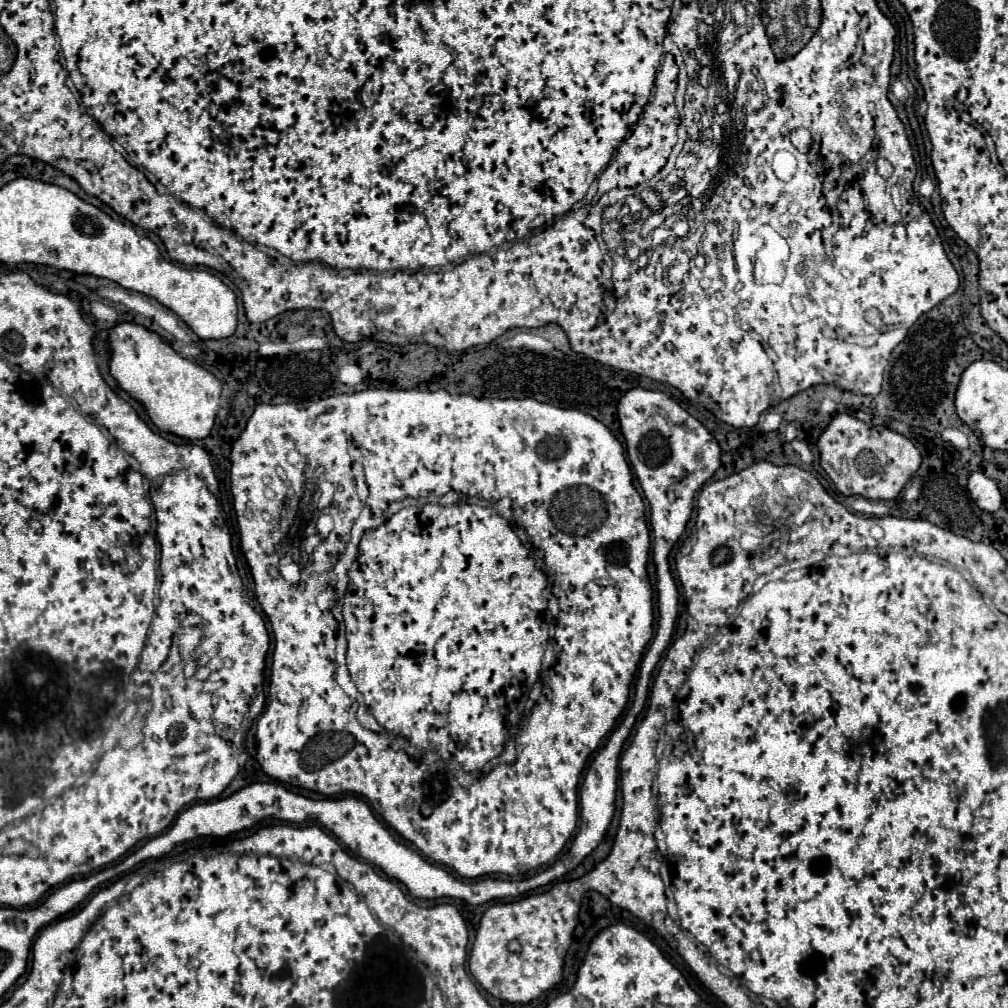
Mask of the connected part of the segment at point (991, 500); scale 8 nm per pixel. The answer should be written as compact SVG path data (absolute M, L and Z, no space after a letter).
M971 473L969 483L967 483L967 489L969 489L971 499L983 511L993 513L1003 503L1003 497L1001 497L1001 491L999 491L997 483L993 479L989 479L987 475L983 475L983 473Z

